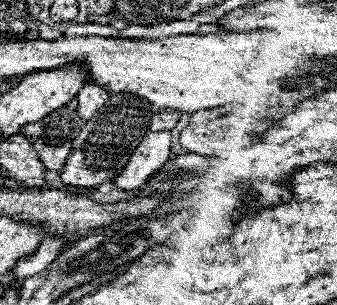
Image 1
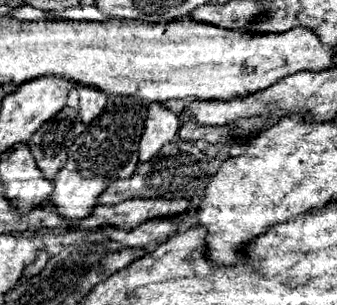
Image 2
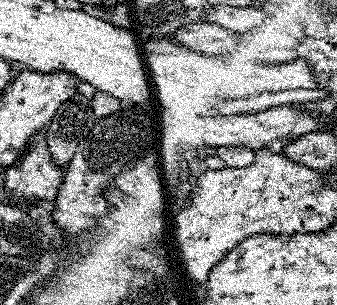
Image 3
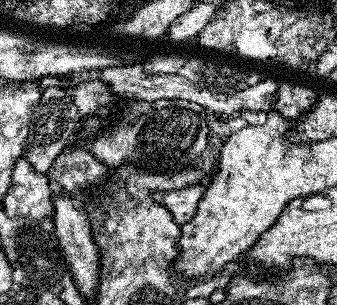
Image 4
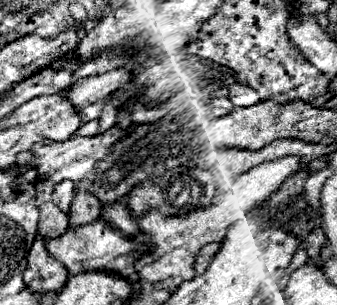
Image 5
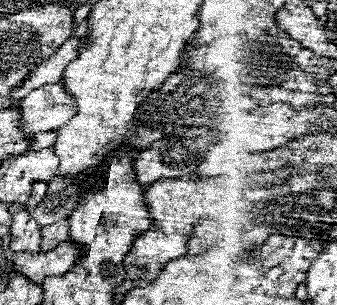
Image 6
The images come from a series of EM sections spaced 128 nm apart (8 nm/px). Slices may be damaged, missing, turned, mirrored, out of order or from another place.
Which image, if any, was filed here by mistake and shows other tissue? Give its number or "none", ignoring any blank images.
none

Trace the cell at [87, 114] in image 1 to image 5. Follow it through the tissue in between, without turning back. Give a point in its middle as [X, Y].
[87, 208]

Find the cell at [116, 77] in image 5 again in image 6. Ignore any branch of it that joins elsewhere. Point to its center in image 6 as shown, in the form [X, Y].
[43, 111]

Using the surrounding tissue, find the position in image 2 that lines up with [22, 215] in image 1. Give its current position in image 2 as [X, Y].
[26, 211]

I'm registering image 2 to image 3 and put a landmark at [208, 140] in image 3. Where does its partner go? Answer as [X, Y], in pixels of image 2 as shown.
[219, 130]

